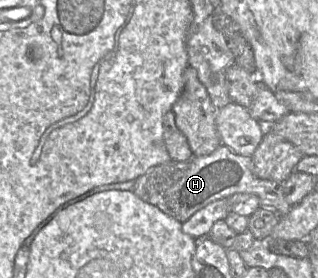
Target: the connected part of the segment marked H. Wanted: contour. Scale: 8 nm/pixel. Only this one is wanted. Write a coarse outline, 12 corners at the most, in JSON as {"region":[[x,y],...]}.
{"region":[[221,144],[170,160],[133,192],[180,223],[219,199],[254,194],[281,215],[283,183]]}

